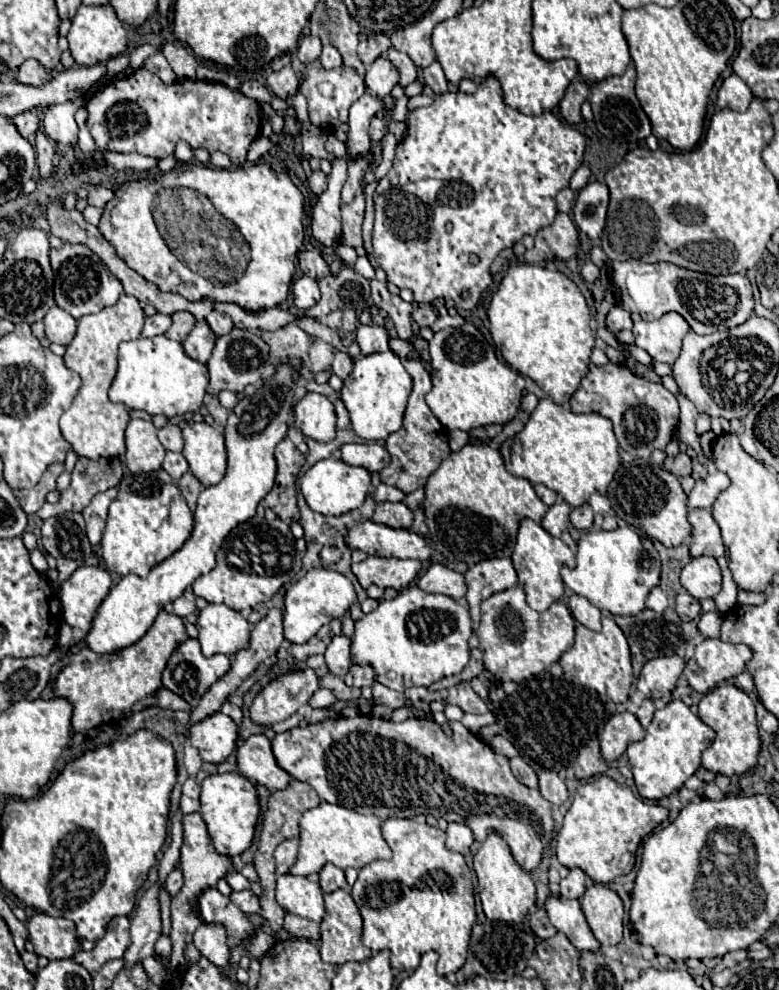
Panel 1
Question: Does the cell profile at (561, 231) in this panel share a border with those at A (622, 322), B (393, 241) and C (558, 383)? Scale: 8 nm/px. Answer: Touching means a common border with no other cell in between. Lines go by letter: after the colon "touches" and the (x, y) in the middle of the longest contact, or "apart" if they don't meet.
A: apart
B: touches (546, 226)
C: touches (531, 263)

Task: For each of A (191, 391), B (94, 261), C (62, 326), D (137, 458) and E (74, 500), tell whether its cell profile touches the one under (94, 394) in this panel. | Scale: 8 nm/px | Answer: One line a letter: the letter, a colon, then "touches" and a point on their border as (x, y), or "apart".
A: touches (115, 375)
B: touches (101, 309)
C: touches (75, 333)
D: touches (124, 437)
E: touches (100, 458)

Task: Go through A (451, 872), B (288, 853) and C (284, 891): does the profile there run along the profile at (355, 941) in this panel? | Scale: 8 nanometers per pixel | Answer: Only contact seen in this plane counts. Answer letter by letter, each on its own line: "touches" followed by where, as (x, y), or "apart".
A: touches (362, 922)
B: apart
C: touches (324, 908)

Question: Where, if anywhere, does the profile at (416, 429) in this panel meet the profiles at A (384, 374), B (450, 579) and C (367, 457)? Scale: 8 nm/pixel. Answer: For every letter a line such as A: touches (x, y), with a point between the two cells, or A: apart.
A: touches (407, 399)
B: apart
C: touches (389, 461)

